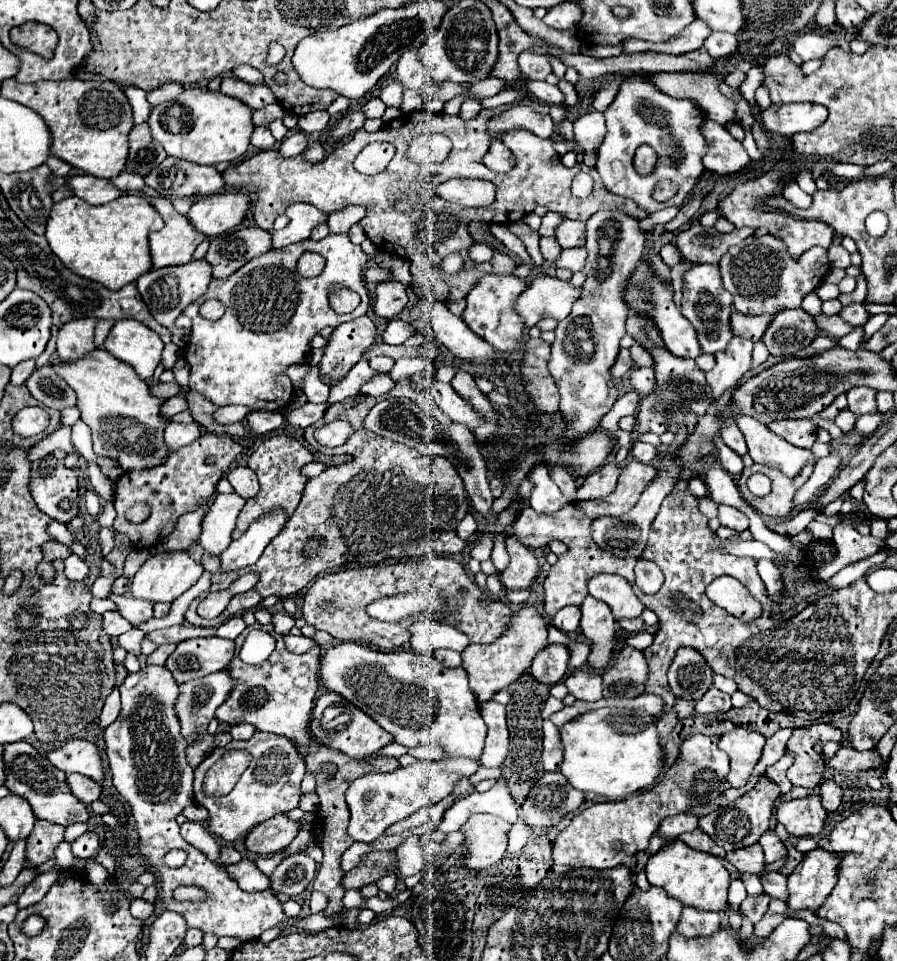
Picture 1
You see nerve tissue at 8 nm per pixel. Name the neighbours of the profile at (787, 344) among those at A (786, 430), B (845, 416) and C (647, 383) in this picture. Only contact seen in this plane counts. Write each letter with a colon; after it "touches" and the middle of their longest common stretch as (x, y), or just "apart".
A: apart
B: apart
C: apart

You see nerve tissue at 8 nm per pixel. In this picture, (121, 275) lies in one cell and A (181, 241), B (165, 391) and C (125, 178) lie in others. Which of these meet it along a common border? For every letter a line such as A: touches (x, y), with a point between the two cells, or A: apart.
A: touches (155, 230)
B: apart
C: touches (132, 192)

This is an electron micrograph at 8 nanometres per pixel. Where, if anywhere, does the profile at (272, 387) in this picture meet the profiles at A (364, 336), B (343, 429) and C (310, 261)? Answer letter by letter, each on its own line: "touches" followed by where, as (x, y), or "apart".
A: touches (349, 320)
B: apart
C: touches (309, 276)

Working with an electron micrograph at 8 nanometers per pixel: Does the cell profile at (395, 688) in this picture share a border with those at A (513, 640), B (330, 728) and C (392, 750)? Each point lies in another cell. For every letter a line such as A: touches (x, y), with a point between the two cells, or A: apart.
A: touches (470, 687)
B: touches (363, 712)
C: touches (401, 744)

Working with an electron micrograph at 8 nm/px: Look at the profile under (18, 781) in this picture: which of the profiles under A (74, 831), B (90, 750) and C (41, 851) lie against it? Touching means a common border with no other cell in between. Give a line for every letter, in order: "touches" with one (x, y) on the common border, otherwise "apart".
A: touches (77, 822)
B: touches (54, 765)
C: touches (51, 823)

